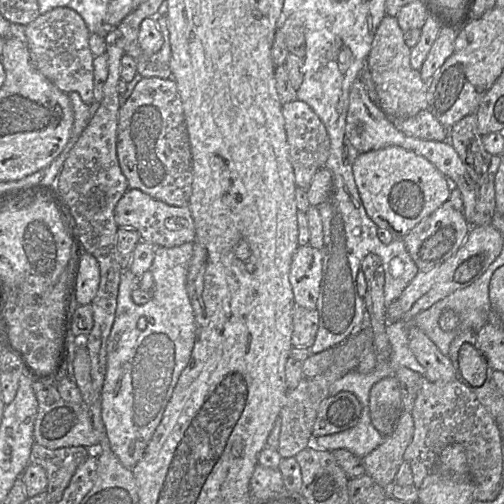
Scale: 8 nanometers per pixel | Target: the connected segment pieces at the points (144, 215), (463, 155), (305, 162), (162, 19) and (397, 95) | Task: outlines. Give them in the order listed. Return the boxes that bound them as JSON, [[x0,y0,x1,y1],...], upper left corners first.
[[114,188,195,247],[448,114,502,184],[282,99,330,190],[137,15,172,79],[365,14,428,119]]

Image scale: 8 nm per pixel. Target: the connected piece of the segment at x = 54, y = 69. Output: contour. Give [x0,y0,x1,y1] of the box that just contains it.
[25,7,95,106]

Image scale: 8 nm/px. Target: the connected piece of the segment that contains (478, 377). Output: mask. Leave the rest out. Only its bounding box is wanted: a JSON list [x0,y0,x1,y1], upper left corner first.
[455,344,488,387]

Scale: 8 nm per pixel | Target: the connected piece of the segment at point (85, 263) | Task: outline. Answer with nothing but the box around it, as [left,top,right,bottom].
[74,251,100,306]

